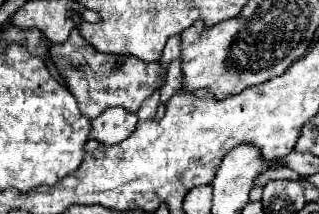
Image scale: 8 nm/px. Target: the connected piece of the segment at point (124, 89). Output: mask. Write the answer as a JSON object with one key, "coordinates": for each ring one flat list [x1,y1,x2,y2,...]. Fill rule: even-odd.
{"coordinates":[[77,28,71,30,67,42,51,44,49,54,57,72,69,84,69,92,75,96,83,116,87,116,89,120,97,118,99,112,111,106,121,106,127,112,137,112,141,102,149,98,157,88,161,88,161,82,167,74,167,70,161,68,161,60,145,64,134,56,113,56,93,50,93,47,81,38]]}

